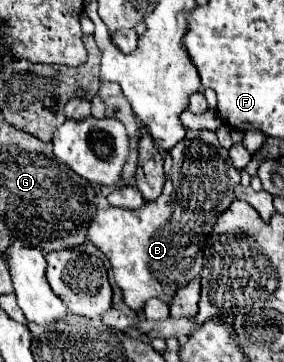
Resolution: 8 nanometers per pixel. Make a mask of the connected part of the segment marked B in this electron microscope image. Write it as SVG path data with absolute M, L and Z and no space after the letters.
M188 130L186 136L166 154L164 170L166 184L156 202L144 204L142 210L134 212L106 206L96 212L88 228L90 242L108 258L114 280L122 290L122 300L134 312L142 312L150 298L160 298L164 304L170 306L176 292L200 276L204 246L210 230L214 228L218 216L234 202L234 188L240 184L240 170L234 168L228 150L220 148L216 134L210 130Z

